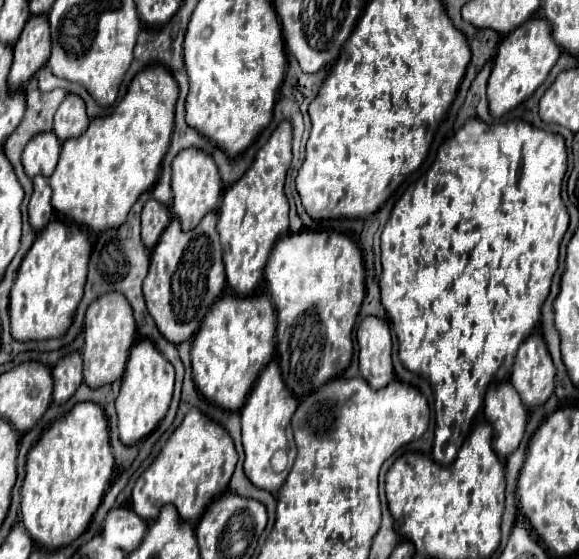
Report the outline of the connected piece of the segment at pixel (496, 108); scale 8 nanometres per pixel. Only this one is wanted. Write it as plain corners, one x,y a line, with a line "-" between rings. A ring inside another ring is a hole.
541,17
529,19
519,29
509,33
499,45
495,65
493,65
489,83
487,83
489,113
493,117
499,117
499,115
511,111
513,107
517,107
519,103
523,103
525,99
529,99
535,93
535,89
547,79
547,75
553,69
553,65
557,63
559,55
561,55
561,49
551,37
551,27

